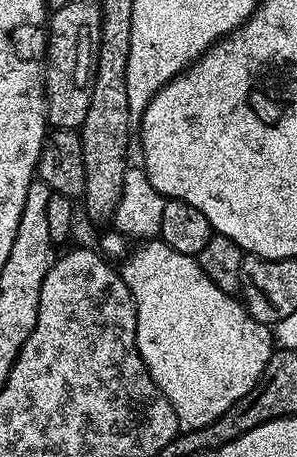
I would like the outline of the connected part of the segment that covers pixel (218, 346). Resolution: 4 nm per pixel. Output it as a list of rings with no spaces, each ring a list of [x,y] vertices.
[[[159,239],[145,240],[140,247],[141,249],[133,248],[127,254],[126,260],[123,262],[123,264],[125,263],[124,269],[122,268],[124,282],[126,287],[130,287],[130,295],[134,299],[136,308],[136,342],[140,358],[146,363],[146,367],[150,371],[154,383],[162,391],[162,395],[166,395],[170,407],[174,407],[174,415],[178,419],[181,430],[206,427],[206,423],[214,423],[214,419],[218,419],[218,415],[230,411],[230,407],[234,407],[234,403],[238,403],[238,399],[242,399],[242,395],[246,395],[246,391],[250,391],[259,383],[265,367],[268,366],[268,360],[272,358],[274,352],[273,330],[269,326],[255,321],[233,294],[224,293],[218,287],[214,287],[214,283],[210,283],[206,271],[202,271],[202,267],[195,257],[182,255],[182,251],[174,251],[174,247],[170,247]]]

